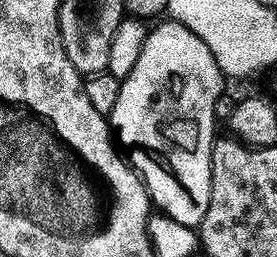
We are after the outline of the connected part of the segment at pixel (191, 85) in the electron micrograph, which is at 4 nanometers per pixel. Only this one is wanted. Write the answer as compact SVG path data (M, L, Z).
M175 22L167 23L157 23L155 25L157 28L153 27L151 29L145 49L142 50L142 56L138 59L138 64L134 67L132 76L126 77L122 82L122 94L118 94L118 106L114 106L114 114L110 117L110 124L114 129L115 135L118 137L119 147L124 150L132 148L132 156L130 155L131 163L134 165L136 171L144 177L144 182L148 186L148 195L152 197L153 205L165 217L173 219L174 222L181 223L184 227L196 230L204 223L206 210L210 210L210 202L212 201L212 146L218 139L215 106L218 103L218 98L226 92L226 86L224 86L224 84L226 85L226 77L220 71L220 67L210 50L210 46L206 46L206 42L202 42L202 38L198 38L198 34L194 34L190 29L181 24Z

